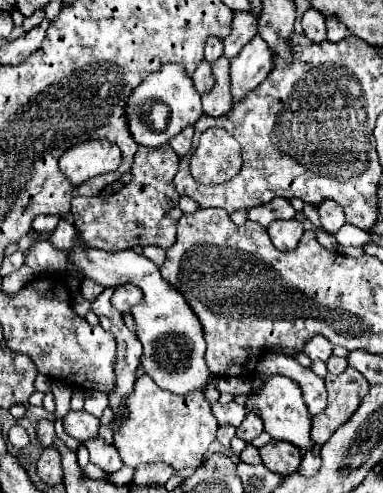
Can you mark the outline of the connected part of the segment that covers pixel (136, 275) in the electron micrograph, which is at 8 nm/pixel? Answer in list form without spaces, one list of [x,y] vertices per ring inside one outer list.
[[[59,221],[58,225],[49,233],[47,241],[67,253],[67,263],[75,267],[81,277],[89,277],[99,285],[123,285],[131,283],[143,291],[143,303],[131,308],[131,315],[137,327],[137,337],[143,343],[141,367],[143,371],[153,377],[153,381],[171,393],[185,395],[193,389],[203,389],[205,381],[209,379],[209,369],[205,365],[205,339],[201,333],[201,323],[197,321],[195,313],[187,305],[187,301],[173,291],[167,281],[161,277],[159,267],[149,261],[145,255],[131,251],[115,251],[107,253],[101,249],[93,249],[89,245],[77,243],[77,231],[71,223]]]

